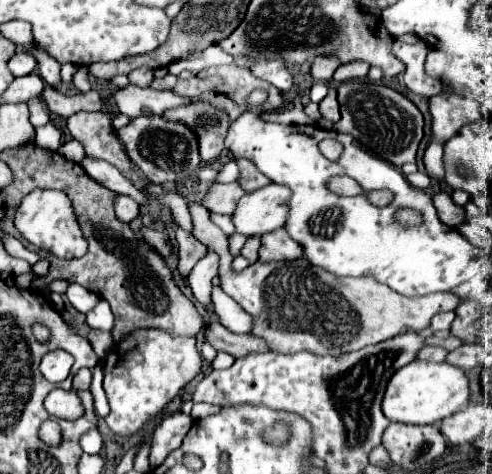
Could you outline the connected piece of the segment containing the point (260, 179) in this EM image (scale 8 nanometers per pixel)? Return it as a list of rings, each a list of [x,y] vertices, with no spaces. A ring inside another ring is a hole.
[[[235,159],[235,163],[239,165],[239,179],[237,179],[237,183],[245,191],[253,191],[253,189],[269,185],[269,179],[263,173],[259,173],[257,167],[251,161],[247,161],[247,159]]]

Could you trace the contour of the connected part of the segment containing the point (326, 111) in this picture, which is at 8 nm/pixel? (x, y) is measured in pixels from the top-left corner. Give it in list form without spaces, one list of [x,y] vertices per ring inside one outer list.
[[[329,87],[327,97],[319,103],[319,111],[321,111],[323,119],[327,119],[331,123],[339,121],[339,105],[337,105],[337,91],[335,91],[335,87]]]

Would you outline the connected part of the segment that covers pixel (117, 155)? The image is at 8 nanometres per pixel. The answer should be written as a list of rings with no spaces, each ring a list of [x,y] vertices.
[[[105,111],[75,113],[67,119],[67,129],[83,147],[87,157],[103,159],[115,165],[119,171],[129,171],[131,161],[123,151],[123,145],[113,135],[111,117]]]

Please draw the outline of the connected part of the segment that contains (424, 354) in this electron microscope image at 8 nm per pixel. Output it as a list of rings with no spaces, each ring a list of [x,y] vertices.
[[[423,347],[419,349],[419,357],[415,357],[417,361],[423,359],[423,361],[443,361],[447,357],[447,351],[441,349],[441,347]]]

